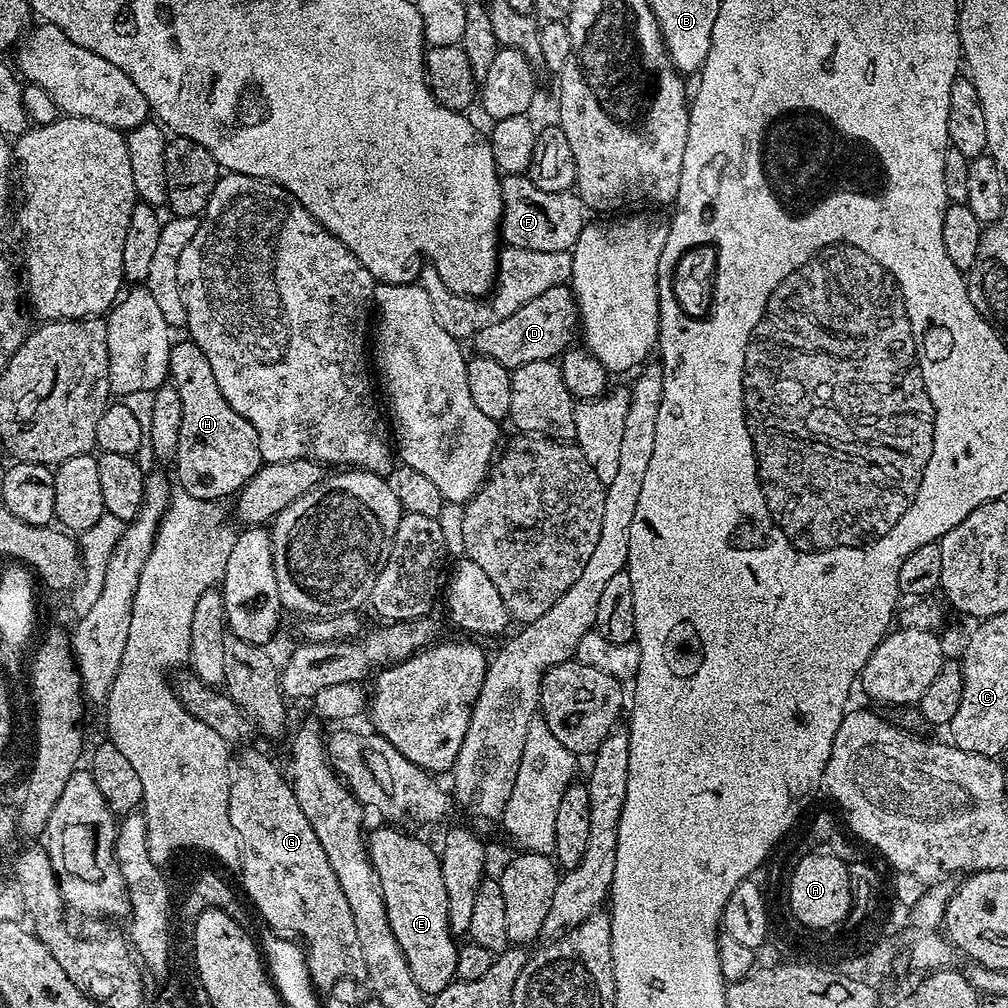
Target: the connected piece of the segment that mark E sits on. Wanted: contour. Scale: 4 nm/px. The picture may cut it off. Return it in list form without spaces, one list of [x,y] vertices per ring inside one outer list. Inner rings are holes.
[[[384,826],[388,828],[371,829],[370,835],[367,837],[368,853],[372,859],[374,870],[378,874],[378,882],[380,883],[380,893],[386,902],[386,914],[390,918],[390,930],[394,930],[394,938],[398,938],[398,946],[402,946],[402,954],[406,954],[406,962],[410,966],[410,974],[414,974],[414,982],[418,982],[418,990],[422,990],[424,995],[431,998],[437,996],[442,990],[446,990],[446,986],[457,979],[456,974],[456,950],[458,947],[457,937],[452,931],[450,922],[448,921],[448,911],[446,910],[446,886],[442,882],[442,866],[440,865],[440,857],[437,849],[431,848],[424,840],[419,840],[416,836],[407,836],[404,832],[399,832],[399,827]]]

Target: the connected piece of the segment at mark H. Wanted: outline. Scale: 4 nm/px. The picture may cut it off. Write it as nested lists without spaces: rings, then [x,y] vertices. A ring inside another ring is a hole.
[[[183,339],[173,343],[168,363],[170,382],[182,398],[182,434],[178,434],[178,450],[174,457],[175,483],[179,491],[194,494],[194,498],[223,501],[224,496],[235,497],[259,470],[262,463],[260,439],[254,426],[222,398],[222,390],[218,390],[218,382],[214,382],[214,370],[210,370],[206,354],[202,354],[192,339]]]

